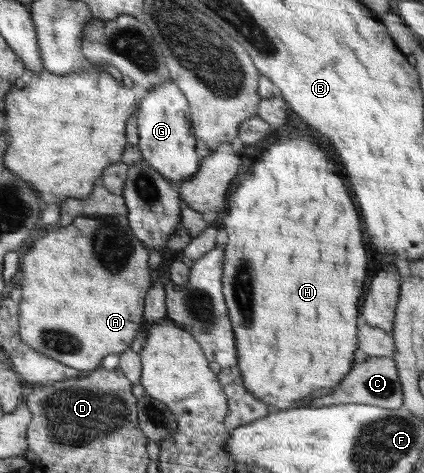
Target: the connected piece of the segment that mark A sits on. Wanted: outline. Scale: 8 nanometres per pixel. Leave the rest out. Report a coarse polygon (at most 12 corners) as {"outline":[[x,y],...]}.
{"outline":[[127,215],[20,258],[20,335],[89,372],[132,348],[152,283]]}

